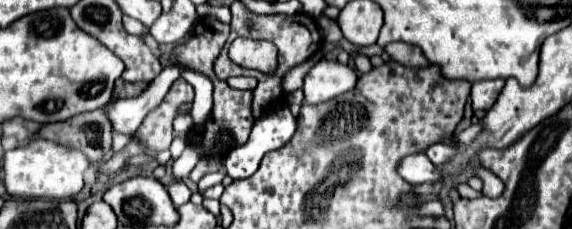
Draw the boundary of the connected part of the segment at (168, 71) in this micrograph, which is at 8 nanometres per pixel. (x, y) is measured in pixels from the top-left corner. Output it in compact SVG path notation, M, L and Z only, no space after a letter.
M171 63L149 83L149 87L141 95L129 99L115 99L107 103L105 115L111 119L113 129L125 135L135 133L143 123L145 115L159 107L159 103L163 103L175 79L179 79L179 67Z

